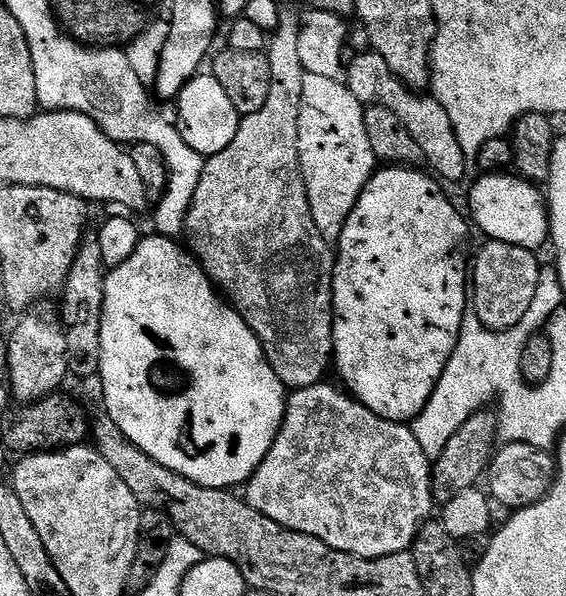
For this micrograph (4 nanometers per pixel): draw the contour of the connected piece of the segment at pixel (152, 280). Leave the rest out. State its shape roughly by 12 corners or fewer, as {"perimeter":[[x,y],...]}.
{"perimeter":[[174,238],[105,275],[103,409],[233,491],[287,390]]}

